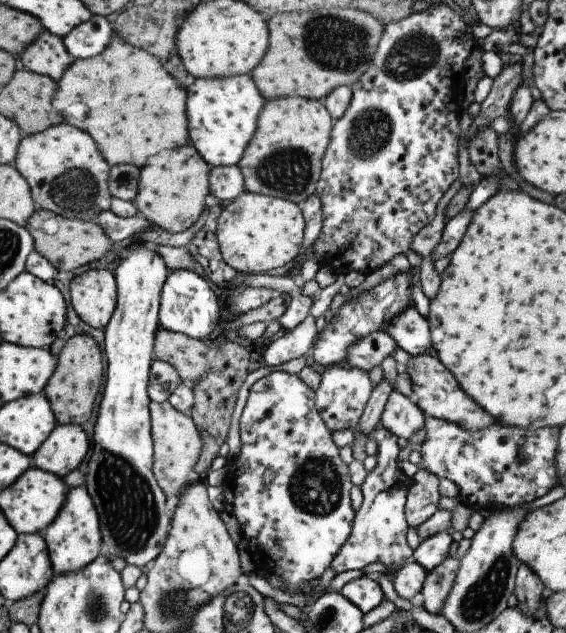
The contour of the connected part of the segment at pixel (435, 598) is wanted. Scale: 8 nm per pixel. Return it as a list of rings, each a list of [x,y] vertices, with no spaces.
[[[451,554],[444,565],[426,572],[420,592],[423,596],[422,607],[429,614],[441,615],[440,608],[452,589],[457,569],[457,559]]]

